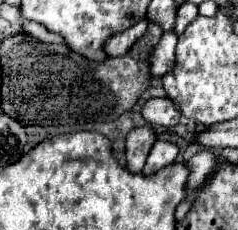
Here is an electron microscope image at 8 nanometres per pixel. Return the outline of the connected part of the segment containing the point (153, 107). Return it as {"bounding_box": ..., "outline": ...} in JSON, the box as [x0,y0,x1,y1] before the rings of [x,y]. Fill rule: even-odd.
{"bounding_box":[143,99,179,127],"outline":[[[149,99],[143,109],[143,119],[151,125],[161,125],[161,127],[175,127],[179,123],[179,109],[171,99]]]}

